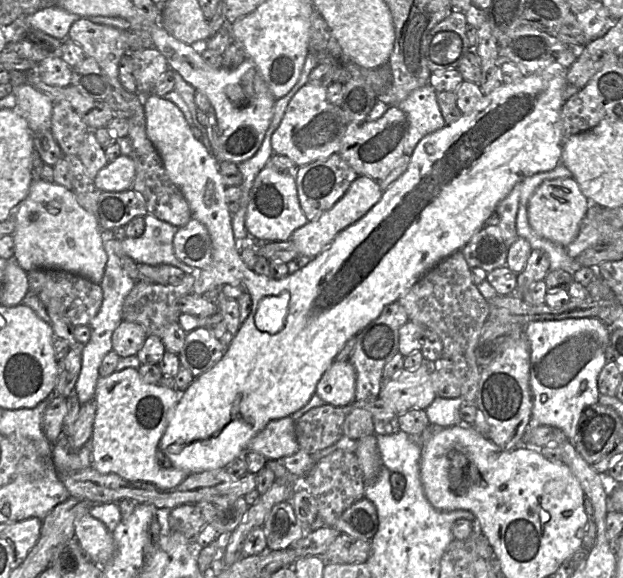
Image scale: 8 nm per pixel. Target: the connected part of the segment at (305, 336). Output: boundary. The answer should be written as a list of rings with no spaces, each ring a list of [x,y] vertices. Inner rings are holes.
[[[553,64],[539,74],[527,74],[518,82],[505,84],[484,95],[475,108],[467,114],[462,114],[458,120],[446,124],[443,128],[426,135],[416,146],[407,170],[383,193],[380,201],[373,206],[355,224],[343,231],[335,238],[330,247],[314,257],[305,267],[289,274],[282,279],[258,275],[253,268],[249,268],[241,259],[240,240],[236,239],[232,227],[232,215],[226,202],[226,187],[223,184],[219,170],[219,161],[207,148],[197,140],[181,110],[171,101],[158,95],[147,95],[144,98],[146,119],[146,134],[158,151],[165,171],[174,185],[176,185],[187,200],[193,218],[200,221],[208,230],[212,241],[212,260],[209,266],[202,269],[201,275],[196,279],[193,292],[202,295],[207,290],[225,284],[245,285],[252,299],[252,308],[247,319],[241,323],[240,329],[225,352],[223,358],[210,370],[196,377],[193,382],[181,393],[181,397],[170,411],[166,430],[159,442],[159,450],[169,459],[171,466],[184,470],[189,474],[201,473],[213,469],[226,468],[236,458],[242,456],[253,437],[261,431],[268,422],[291,416],[304,407],[315,394],[316,386],[324,372],[336,360],[337,354],[343,349],[347,341],[370,322],[375,320],[383,308],[397,302],[424,274],[436,266],[444,258],[456,250],[462,250],[475,232],[488,224],[489,219],[495,215],[497,204],[512,190],[512,188],[530,175],[550,171],[561,163],[563,144],[561,144],[561,118],[562,106],[567,98],[574,95],[579,89],[568,85],[568,69],[560,64]]]

